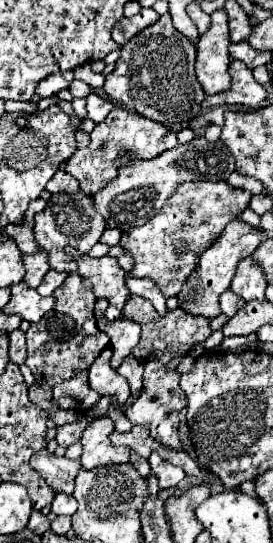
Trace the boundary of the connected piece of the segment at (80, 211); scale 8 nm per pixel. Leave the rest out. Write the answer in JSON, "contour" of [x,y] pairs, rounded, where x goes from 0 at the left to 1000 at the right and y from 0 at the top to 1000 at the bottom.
{"contour":[[[300,352],[278,355],[278,359],[205,355],[176,370],[168,385],[132,396],[125,440],[132,440],[139,455],[154,455],[161,462],[176,462],[176,484],[183,484],[183,492],[227,499],[227,466],[234,466],[234,455],[264,455],[264,459],[278,459],[293,466],[322,466],[330,455],[359,448],[359,440],[366,440],[366,433],[374,433],[381,422],[388,422],[388,407],[374,403],[366,392],[344,389],[337,366],[322,359],[308,359]]]}

